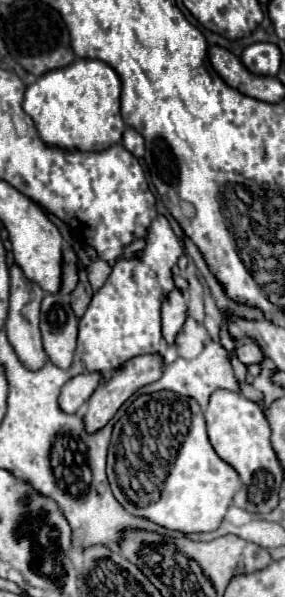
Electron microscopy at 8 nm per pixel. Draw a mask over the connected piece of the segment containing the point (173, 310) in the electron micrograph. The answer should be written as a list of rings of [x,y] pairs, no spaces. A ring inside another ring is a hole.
[[[173,289],[161,307],[161,319],[163,319],[163,337],[167,343],[175,341],[175,335],[181,331],[185,323],[187,313],[187,299],[179,289]]]

